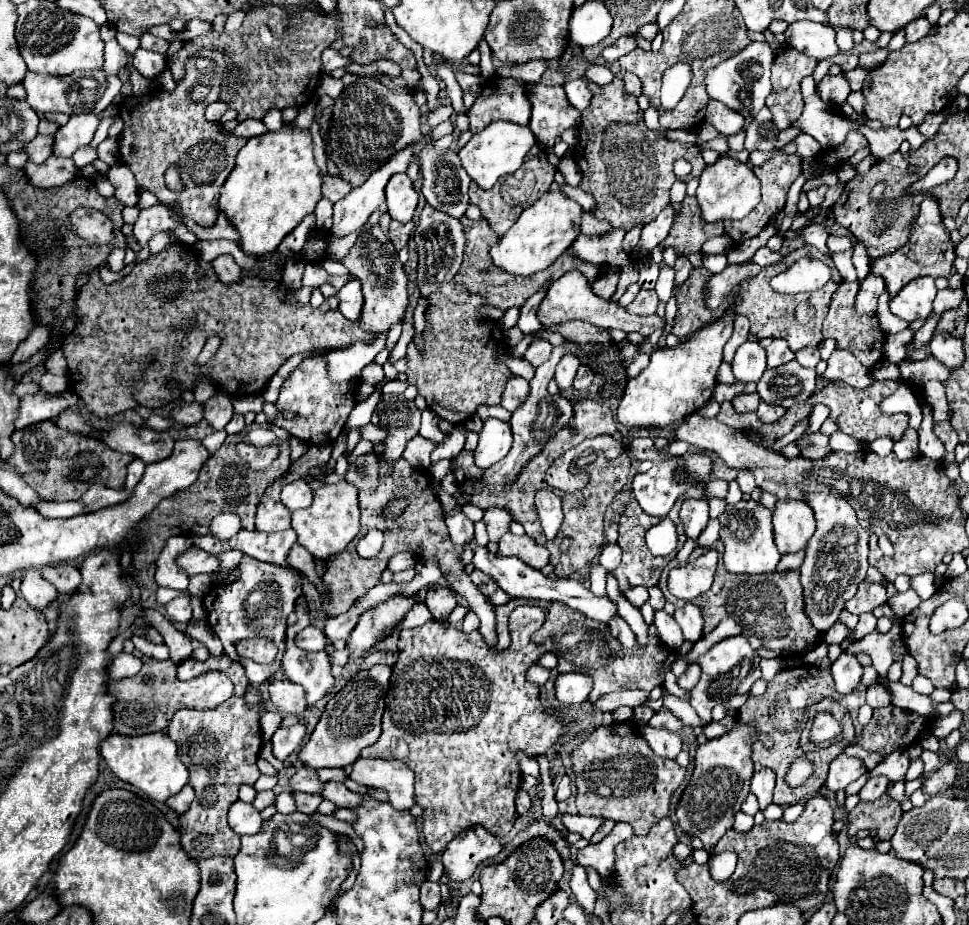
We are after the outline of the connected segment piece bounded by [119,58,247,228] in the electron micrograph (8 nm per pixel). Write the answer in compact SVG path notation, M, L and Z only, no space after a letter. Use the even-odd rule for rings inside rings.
M196 58L187 60L185 76L176 82L176 88L173 92L155 92L153 96L147 96L145 98L147 100L145 104L133 104L131 106L131 112L129 114L123 114L125 128L123 128L121 136L119 136L119 152L121 152L123 164L127 164L131 168L131 172L135 174L139 186L143 186L149 192L153 192L165 204L177 204L183 210L185 216L189 216L195 224L207 228L207 226L213 226L217 222L217 214L219 214L217 196L219 196L221 186L225 184L229 172L235 166L237 152L245 146L247 140L245 138L237 138L237 136L223 134L223 132L219 132L219 124L213 124L213 122L207 122L205 120L205 108L211 102L218 100L220 94L219 76L225 74L225 72L219 72L217 66L214 67L215 76L211 81L211 92L209 92L209 96L203 102L193 102L189 98L189 90L196 84L200 75L195 67L195 62ZM169 164L177 164L181 168L181 178L183 178L183 184L185 184L185 190L183 192L171 192L165 186L163 174L169 168Z

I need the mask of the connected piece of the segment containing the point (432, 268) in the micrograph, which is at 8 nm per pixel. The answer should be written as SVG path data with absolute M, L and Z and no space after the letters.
M425 204L425 208L421 210L421 216L419 216L419 224L415 226L413 240L415 240L417 252L419 252L417 286L419 286L421 296L427 298L441 284L451 282L453 276L459 272L461 260L463 260L463 250L465 250L465 234L463 234L463 226L459 220Z

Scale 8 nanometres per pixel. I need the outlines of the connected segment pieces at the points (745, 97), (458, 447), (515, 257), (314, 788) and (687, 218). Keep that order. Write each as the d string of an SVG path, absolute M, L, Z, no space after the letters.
M753 42L739 54L727 58L725 62L721 62L715 68L709 68L705 72L707 96L711 100L717 100L717 102L741 112L745 118L755 116L765 106L765 98L771 92L771 82L769 82L771 64L773 64L771 46L767 42Z
M454 427L447 438L439 443L430 455L431 463L442 459L452 459L464 448L466 440L465 432L462 427Z
M559 188L545 192L533 206L525 208L517 222L501 236L499 244L491 248L495 266L509 274L535 274L553 264L581 234L581 206L567 198Z
M301 768L293 778L291 778L291 788L299 790L299 792L307 792L307 794L321 794L323 792L323 782L319 780L317 772L313 772L311 768Z
M687 196L683 200L679 220L673 224L669 236L661 246L663 248L673 246L679 256L689 256L701 252L705 240L721 234L723 234L723 224L705 224L705 220L701 220L701 210L697 208L697 200Z

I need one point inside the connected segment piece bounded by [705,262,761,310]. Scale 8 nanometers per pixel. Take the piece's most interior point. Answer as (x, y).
(720, 287)

